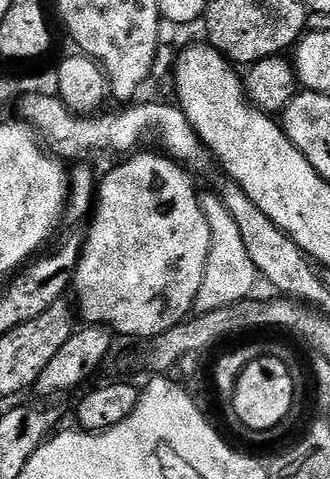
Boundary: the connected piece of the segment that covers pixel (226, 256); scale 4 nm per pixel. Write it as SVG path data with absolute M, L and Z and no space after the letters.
M202 194L200 200L207 225L211 225L211 249L195 307L200 313L211 313L224 307L234 307L236 303L244 303L254 294L253 286L259 283L259 276L251 257L247 257L247 245L243 245L243 237L239 237L239 229L231 213L227 213L220 194Z

